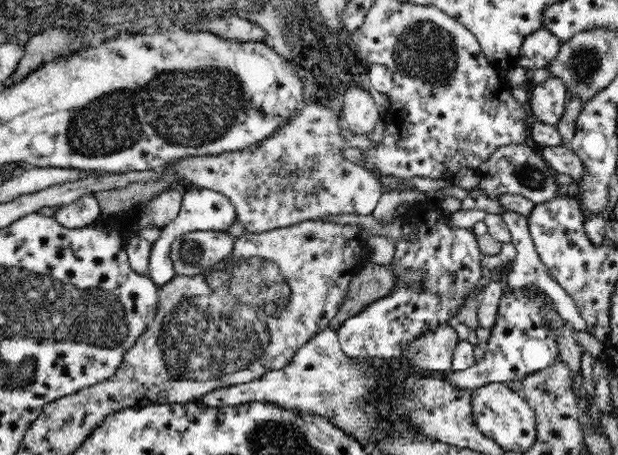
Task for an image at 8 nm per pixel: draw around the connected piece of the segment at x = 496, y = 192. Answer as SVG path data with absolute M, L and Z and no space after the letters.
M509 145L501 147L483 167L477 169L479 177L479 189L489 195L489 199L501 197L501 195L515 195L523 197L533 205L543 205L549 201L555 201L561 197L561 185L559 185L559 173L553 171L545 159L539 155L535 147L525 147L525 145Z

